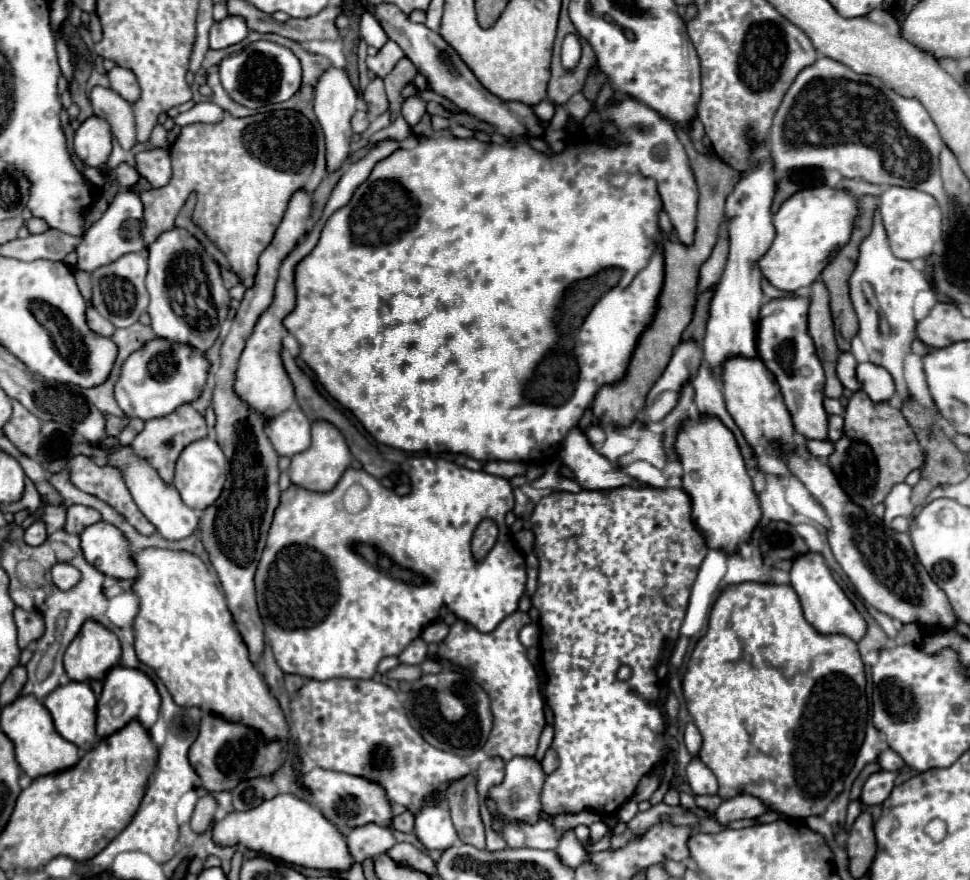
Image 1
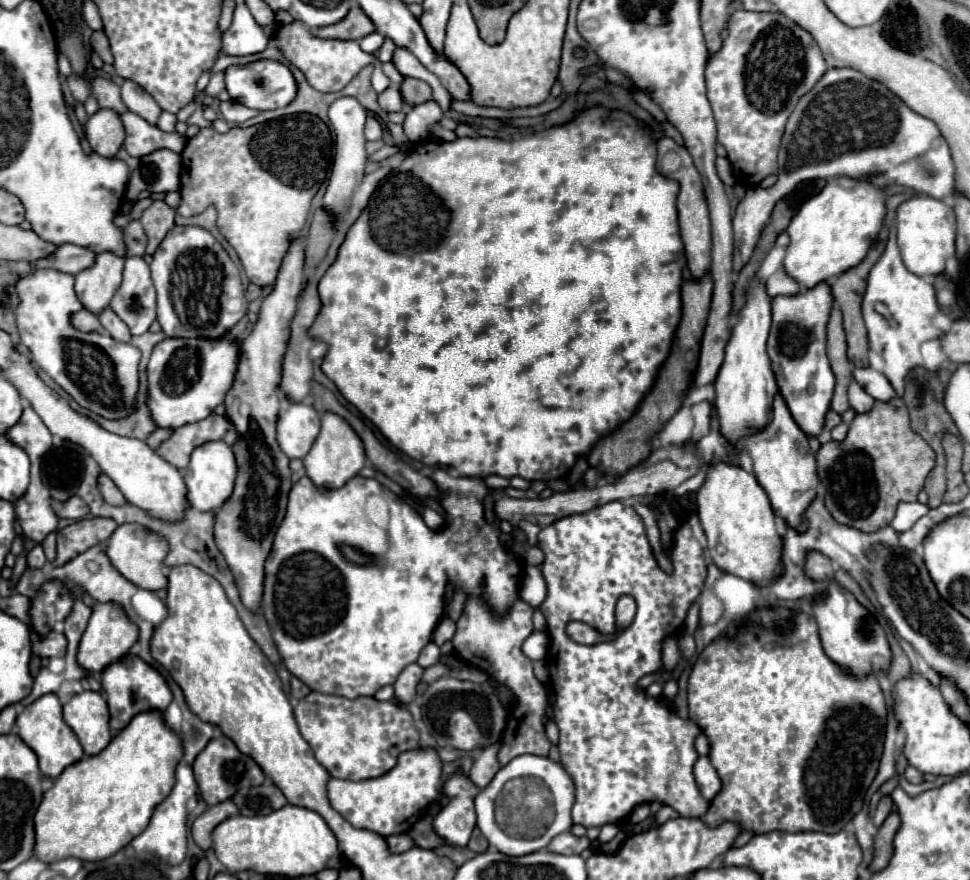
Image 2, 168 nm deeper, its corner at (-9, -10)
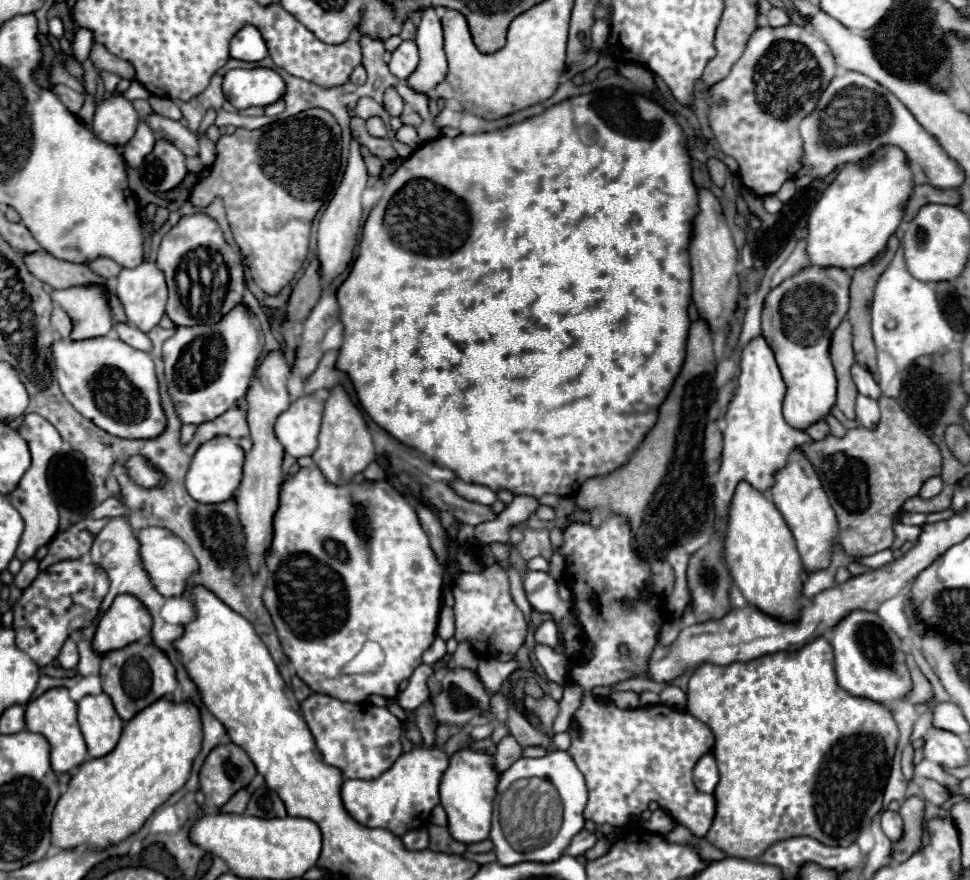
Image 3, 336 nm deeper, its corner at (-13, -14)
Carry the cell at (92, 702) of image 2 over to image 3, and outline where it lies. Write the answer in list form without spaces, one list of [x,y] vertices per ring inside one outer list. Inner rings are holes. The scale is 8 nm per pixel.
[[[104,692],[96,696],[84,696],[78,702],[78,724],[92,758],[112,752],[124,726],[112,706],[112,700]]]

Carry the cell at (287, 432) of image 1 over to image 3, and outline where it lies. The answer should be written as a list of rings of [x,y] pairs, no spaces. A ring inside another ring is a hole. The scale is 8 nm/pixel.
[[[302,396],[290,404],[276,420],[274,432],[284,450],[294,456],[310,456],[318,446],[318,432],[324,404],[314,396]]]

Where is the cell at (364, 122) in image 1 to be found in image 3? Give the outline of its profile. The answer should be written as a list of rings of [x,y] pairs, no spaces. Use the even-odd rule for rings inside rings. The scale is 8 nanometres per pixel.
[[[378,116],[368,118],[368,120],[366,120],[366,128],[368,128],[368,132],[370,132],[372,136],[378,136],[378,138],[382,138],[382,136],[386,136],[386,134],[388,134],[386,124],[384,124],[384,122],[382,122],[382,118],[378,118]]]

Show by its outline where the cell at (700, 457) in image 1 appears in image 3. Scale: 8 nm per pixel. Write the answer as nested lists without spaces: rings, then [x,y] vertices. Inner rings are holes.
[[[746,482],[738,484],[728,514],[726,564],[734,584],[754,608],[780,622],[798,620],[802,610],[802,562],[794,536],[772,500]]]

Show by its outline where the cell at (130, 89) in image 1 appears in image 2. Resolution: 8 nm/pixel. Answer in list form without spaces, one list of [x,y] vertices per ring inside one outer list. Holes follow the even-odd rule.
[[[126,80],[122,84],[122,100],[124,100],[124,104],[128,106],[130,112],[142,116],[150,124],[156,124],[156,120],[158,120],[158,116],[162,112],[160,106],[156,104],[156,100],[132,80]]]

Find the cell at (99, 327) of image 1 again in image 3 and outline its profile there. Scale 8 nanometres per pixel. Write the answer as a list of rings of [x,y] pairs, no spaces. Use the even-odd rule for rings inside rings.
[[[58,306],[52,310],[50,324],[52,324],[52,328],[54,328],[62,338],[68,338],[70,330],[72,330],[72,322],[70,322],[68,314],[64,314],[64,310],[60,310]]]

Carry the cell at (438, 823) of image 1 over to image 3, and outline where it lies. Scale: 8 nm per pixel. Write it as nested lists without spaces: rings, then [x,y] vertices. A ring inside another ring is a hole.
[[[462,748],[450,756],[450,766],[440,780],[440,804],[448,814],[448,830],[454,840],[472,844],[488,838],[492,828],[492,802],[496,796],[498,780],[500,770],[496,768],[492,754]]]

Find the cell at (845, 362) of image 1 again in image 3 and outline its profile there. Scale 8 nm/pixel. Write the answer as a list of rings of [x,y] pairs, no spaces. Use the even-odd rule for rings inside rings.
[[[858,396],[856,400],[856,422],[864,428],[874,428],[880,420],[880,410],[878,410],[878,402],[868,398],[868,396]]]

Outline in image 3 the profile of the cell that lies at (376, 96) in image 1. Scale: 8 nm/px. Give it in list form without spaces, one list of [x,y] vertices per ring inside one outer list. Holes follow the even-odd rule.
[[[394,86],[386,88],[384,92],[384,108],[390,116],[400,116],[402,114],[402,108],[404,108],[404,100],[400,98],[400,94],[396,92]]]

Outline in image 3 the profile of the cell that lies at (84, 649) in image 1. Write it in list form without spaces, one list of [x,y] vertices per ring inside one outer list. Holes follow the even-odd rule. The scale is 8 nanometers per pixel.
[[[120,594],[98,622],[94,650],[106,654],[110,650],[124,648],[136,640],[146,638],[150,630],[152,616],[144,604],[132,594]]]

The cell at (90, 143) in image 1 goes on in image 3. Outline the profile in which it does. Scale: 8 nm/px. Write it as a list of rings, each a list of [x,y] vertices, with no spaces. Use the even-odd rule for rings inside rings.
[[[110,96],[104,98],[96,106],[94,114],[94,134],[112,144],[112,146],[124,146],[136,132],[138,126],[138,112],[134,110],[132,102],[124,96]]]

